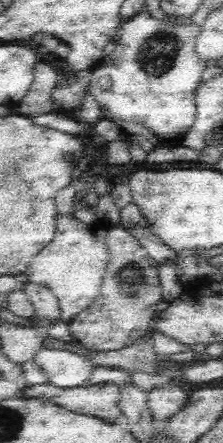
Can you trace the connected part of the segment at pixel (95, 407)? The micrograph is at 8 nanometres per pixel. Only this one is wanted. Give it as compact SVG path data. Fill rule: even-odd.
M113 382L89 384L62 389L50 383L28 385L22 389L24 398L40 398L80 415L91 415L98 419L116 422L120 415L120 387Z

